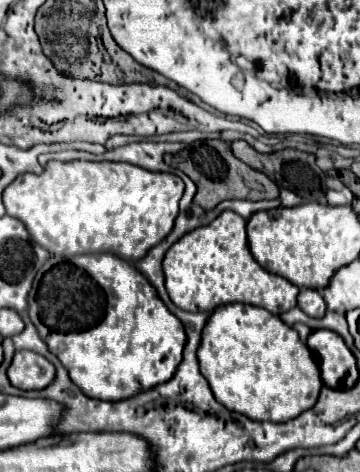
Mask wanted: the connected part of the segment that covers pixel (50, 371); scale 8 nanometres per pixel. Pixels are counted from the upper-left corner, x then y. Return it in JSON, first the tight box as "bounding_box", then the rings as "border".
{"bounding_box":[8,352,54,390],"border":[[[16,352],[8,368],[12,386],[22,390],[42,390],[54,380],[54,366],[36,352]]]}

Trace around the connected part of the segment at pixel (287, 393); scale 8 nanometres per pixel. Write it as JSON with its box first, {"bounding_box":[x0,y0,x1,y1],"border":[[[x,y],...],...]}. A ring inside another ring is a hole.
{"bounding_box":[198,304,322,422],"border":[[[224,304],[210,314],[200,338],[198,362],[214,398],[252,420],[288,422],[312,408],[322,388],[318,364],[296,330],[276,314],[250,304]]]}

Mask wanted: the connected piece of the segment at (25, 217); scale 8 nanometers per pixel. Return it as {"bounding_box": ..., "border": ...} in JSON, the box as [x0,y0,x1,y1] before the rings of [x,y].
{"bounding_box":[2,162,184,262],"border":[[[48,162],[42,174],[20,174],[2,194],[8,214],[18,218],[30,236],[50,254],[76,256],[90,252],[112,252],[122,260],[136,262],[160,244],[178,216],[184,182],[176,174],[150,172],[128,162]]]}

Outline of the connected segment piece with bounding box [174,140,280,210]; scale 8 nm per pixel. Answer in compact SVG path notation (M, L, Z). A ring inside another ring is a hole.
M224 140L192 142L182 152L178 152L174 160L176 160L174 166L196 182L198 192L194 196L194 202L198 206L202 206L204 210L212 210L216 204L220 204L222 200L228 200L228 198L242 198L242 200L264 200L266 198L266 200L272 200L272 198L278 198L278 194L280 194L276 182L272 182L264 172L252 170L248 164L238 160L232 154L230 144Z

